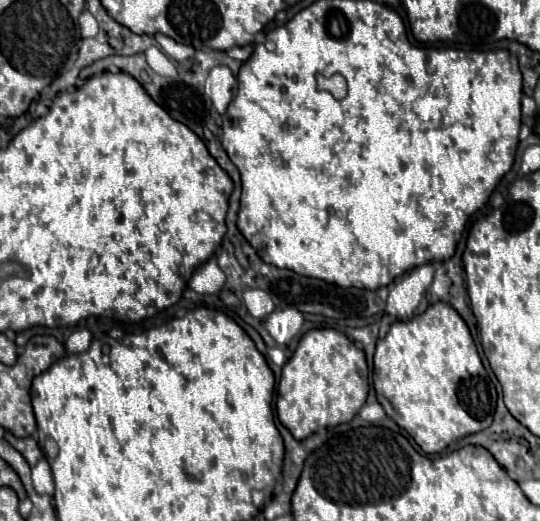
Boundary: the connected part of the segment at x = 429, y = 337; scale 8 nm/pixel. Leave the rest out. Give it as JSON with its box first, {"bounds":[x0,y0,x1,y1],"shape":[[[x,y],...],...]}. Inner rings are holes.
{"bounds":[373,303,497,453],"shape":[[[433,303],[425,313],[407,321],[395,321],[377,343],[373,363],[373,387],[385,413],[403,427],[425,453],[441,453],[451,441],[487,429],[493,423],[497,393],[481,363],[473,337],[461,315],[447,303]]]}

